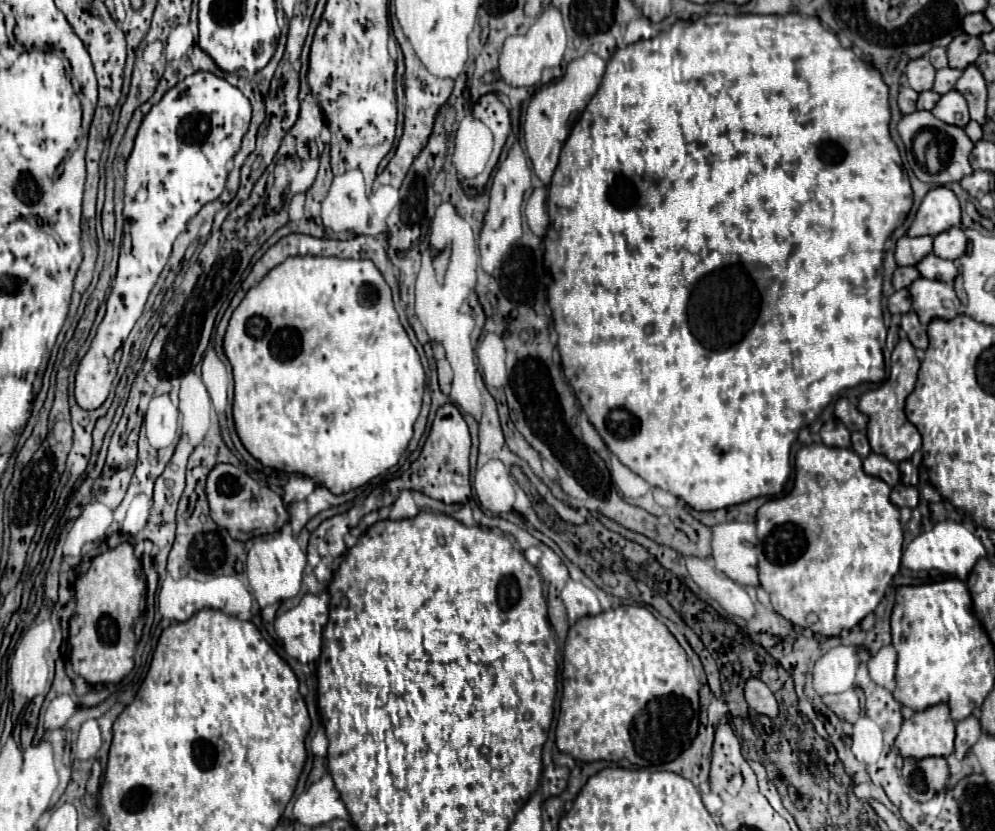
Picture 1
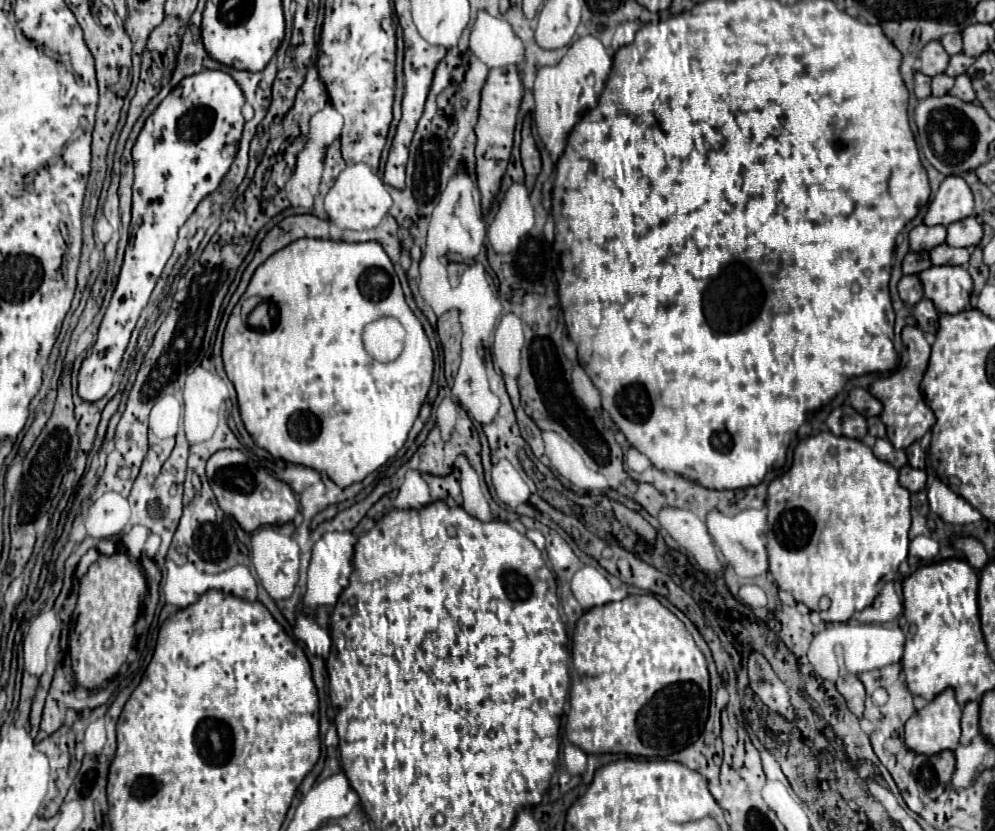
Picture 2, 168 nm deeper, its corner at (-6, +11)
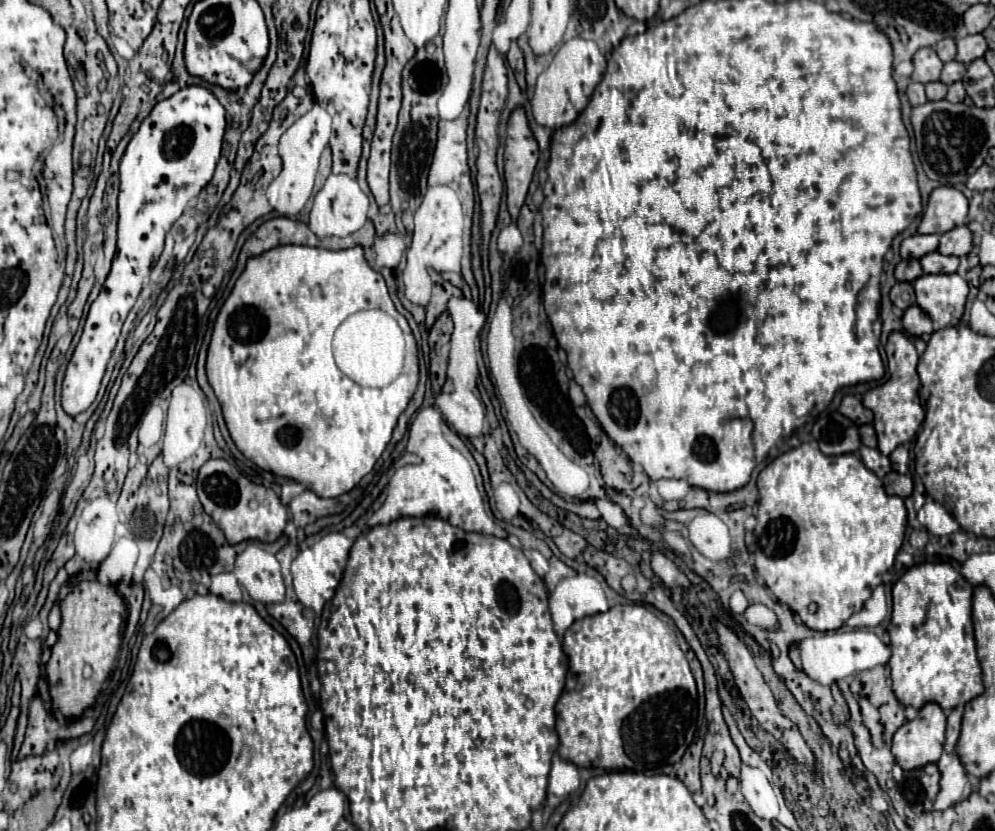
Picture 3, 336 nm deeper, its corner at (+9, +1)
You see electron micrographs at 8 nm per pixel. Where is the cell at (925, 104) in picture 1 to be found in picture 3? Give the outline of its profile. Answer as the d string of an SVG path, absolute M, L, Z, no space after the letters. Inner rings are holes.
M929 82L929 84L925 84L929 100L943 100L945 94L947 94L947 88L949 86L943 84L943 82Z

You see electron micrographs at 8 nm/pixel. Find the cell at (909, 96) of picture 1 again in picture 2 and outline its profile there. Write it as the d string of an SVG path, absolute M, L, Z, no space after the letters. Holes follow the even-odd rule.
M916 72L916 76L914 76L914 94L916 94L918 100L930 96L930 78L928 76Z

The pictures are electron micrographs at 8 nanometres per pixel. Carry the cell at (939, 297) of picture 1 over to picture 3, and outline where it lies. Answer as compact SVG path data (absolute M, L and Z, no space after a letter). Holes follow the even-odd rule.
M925 274L913 282L917 304L941 328L961 320L969 286L959 274Z

